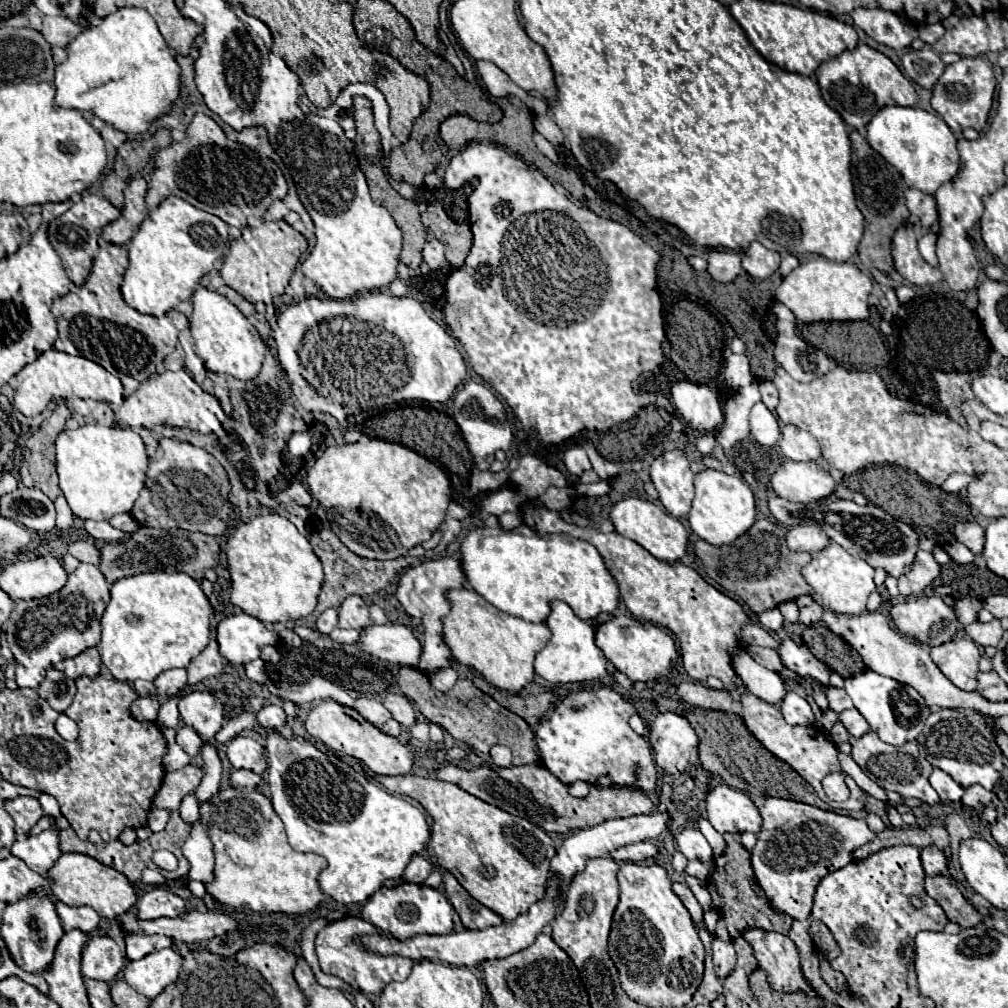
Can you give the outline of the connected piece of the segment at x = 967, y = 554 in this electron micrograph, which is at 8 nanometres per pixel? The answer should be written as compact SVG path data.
M952 540L952 542L946 546L946 552L948 552L948 556L950 556L954 562L958 562L958 564L970 564L970 562L974 562L974 554L972 554L966 546L962 546L958 540Z

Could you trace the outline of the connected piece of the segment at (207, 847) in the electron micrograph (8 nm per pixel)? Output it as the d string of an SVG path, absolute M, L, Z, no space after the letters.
M202 820L192 824L192 832L182 846L184 858L190 862L190 880L200 880L204 884L212 882L214 876L214 854L212 854L212 840L208 836L208 826Z

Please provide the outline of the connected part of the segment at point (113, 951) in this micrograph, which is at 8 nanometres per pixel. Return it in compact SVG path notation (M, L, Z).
M108 936L90 938L82 952L82 976L112 982L124 966L120 946Z

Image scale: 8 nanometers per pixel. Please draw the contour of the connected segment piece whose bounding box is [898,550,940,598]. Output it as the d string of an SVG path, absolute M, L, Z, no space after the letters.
M920 550L916 554L916 560L914 560L914 566L910 570L910 574L902 576L898 580L898 588L900 588L900 594L904 598L910 598L910 596L922 596L924 590L936 580L940 578L940 564L934 560L934 556L930 552L924 552Z

